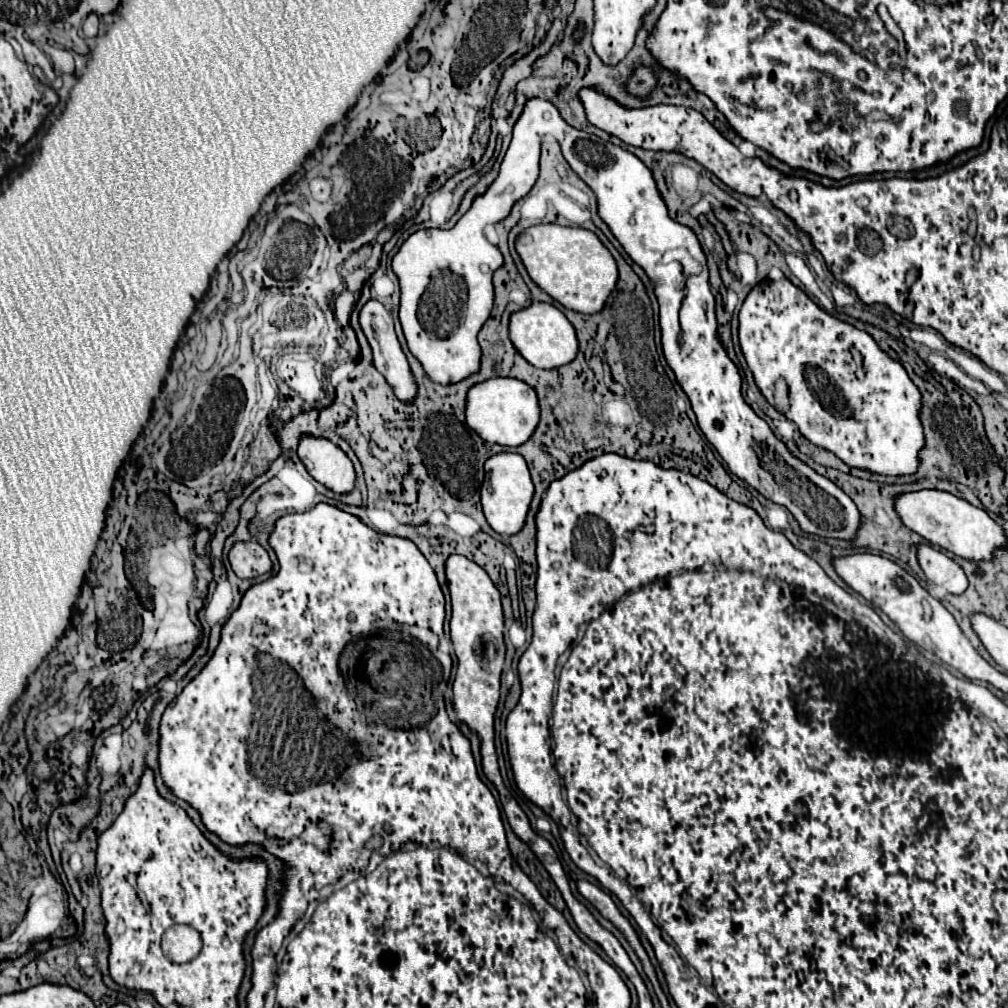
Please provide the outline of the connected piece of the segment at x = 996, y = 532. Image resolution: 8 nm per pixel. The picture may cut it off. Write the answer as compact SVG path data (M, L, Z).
M917 490L917 492L901 492L895 494L895 512L903 520L907 528L923 536L927 542L937 544L961 558L967 560L989 560L993 550L1007 544L1007 536L1003 528L989 518L989 514L981 508L971 506L969 502L945 492L945 490Z

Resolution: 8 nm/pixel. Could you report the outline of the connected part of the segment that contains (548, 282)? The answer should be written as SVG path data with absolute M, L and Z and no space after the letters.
M535 224L519 236L515 250L531 280L569 310L595 314L603 308L607 296L615 288L617 264L601 240L585 228Z

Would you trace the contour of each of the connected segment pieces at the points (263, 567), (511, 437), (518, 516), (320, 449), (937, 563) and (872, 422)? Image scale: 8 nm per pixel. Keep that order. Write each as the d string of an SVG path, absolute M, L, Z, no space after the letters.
M235 542L229 550L229 564L239 578L255 578L271 570L271 560L265 548L257 542Z
M489 378L469 388L465 416L467 426L473 428L483 440L501 446L519 446L529 440L539 422L537 394L531 386L517 378Z
M499 452L499 454L491 456L491 460L487 460L487 464L483 468L485 468L487 476L481 484L481 506L483 506L483 514L489 522L489 526L497 534L503 534L503 536L517 534L523 528L525 514L527 514L531 498L533 498L533 482L529 476L527 462L519 454Z
M299 436L297 456L307 472L333 492L349 492L355 484L355 470L349 456L329 438Z
M917 544L917 560L921 570L925 572L927 580L935 582L937 586L945 588L951 594L961 594L967 588L967 578L961 566L945 556L943 552L935 550L929 544Z
M781 278L779 282L759 282L745 298L739 312L739 342L747 366L769 402L773 402L775 380L787 380L789 410L785 416L797 424L799 432L809 442L833 452L849 466L867 468L877 474L903 476L917 470L917 452L923 446L919 422L921 394L909 380L905 368L891 360L867 332L829 316L801 288L793 286L787 278Z

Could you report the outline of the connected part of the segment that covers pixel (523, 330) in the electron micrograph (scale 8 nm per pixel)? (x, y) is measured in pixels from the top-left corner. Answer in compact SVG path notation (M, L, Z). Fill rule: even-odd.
M533 300L527 308L517 310L509 318L509 338L517 352L537 368L557 368L571 362L577 354L577 338L573 324L553 304Z

